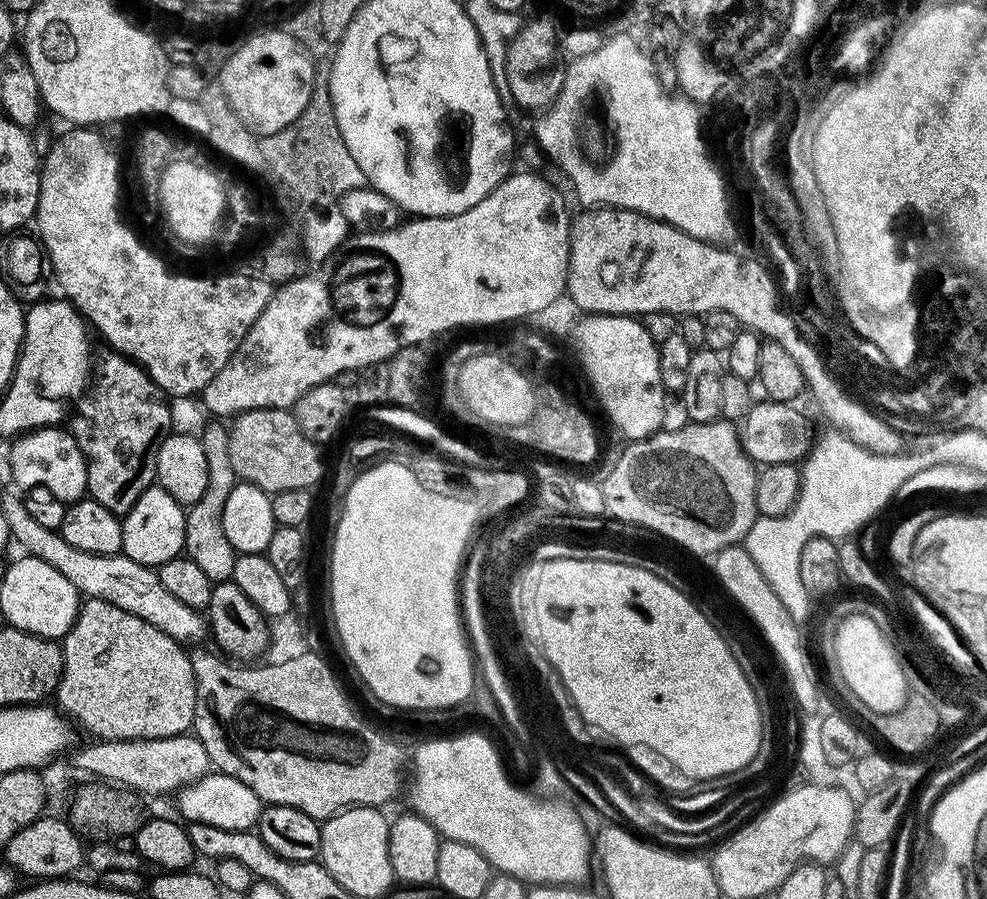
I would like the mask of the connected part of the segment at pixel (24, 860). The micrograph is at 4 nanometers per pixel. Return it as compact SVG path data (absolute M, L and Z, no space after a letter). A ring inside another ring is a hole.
M41 815L40 819L30 822L2 850L3 863L21 877L32 876L33 881L59 880L71 877L86 864L86 844L71 827L67 819L59 820L56 816Z

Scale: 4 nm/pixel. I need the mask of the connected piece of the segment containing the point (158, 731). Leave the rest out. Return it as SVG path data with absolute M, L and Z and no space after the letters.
M88 598L81 603L80 611L76 614L76 621L72 623L72 628L63 636L62 647L64 649L64 669L60 674L60 684L56 687L54 700L57 700L55 703L58 705L59 711L69 721L75 722L77 725L80 723L92 735L89 737L95 738L97 741L153 740L167 736L183 736L191 729L194 718L194 702L196 701L196 683L194 682L191 655L187 651L183 652L185 649L182 647L181 641L170 638L162 630L150 626L150 622L146 622L110 602Z

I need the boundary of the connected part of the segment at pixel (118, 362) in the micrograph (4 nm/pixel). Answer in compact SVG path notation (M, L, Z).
M112 350L109 356L99 357L94 368L94 375L86 389L86 395L75 403L76 417L72 420L70 431L76 437L78 446L84 455L88 467L87 495L97 500L106 510L123 514L138 502L141 494L153 487L156 480L158 450L167 436L171 436L171 406L167 392L160 389L148 376L148 371L134 360Z

